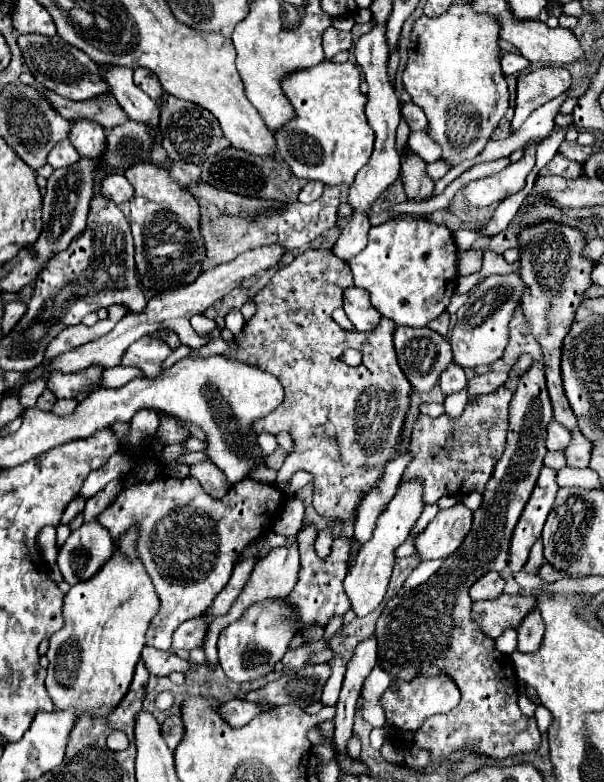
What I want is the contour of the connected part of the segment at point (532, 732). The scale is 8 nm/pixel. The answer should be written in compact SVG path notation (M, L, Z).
M533 364L521 378L519 386L515 390L515 396L509 406L508 428L506 435L505 452L495 464L493 476L487 482L487 488L483 490L483 502L481 508L473 512L473 526L471 532L465 536L463 544L459 550L449 556L439 572L431 576L425 584L419 588L411 590L401 590L395 598L391 598L381 612L375 628L375 638L377 638L377 664L391 676L391 682L409 682L415 678L415 674L421 676L447 676L451 678L459 692L461 692L461 702L453 712L441 714L441 716L431 716L425 720L425 724L417 732L387 732L387 738L393 736L393 740L407 748L407 746L417 746L421 750L427 750L431 754L431 762L439 764L443 760L451 760L451 756L459 750L467 750L479 756L487 756L493 760L505 760L505 758L515 758L527 752L535 752L541 744L541 732L537 728L535 716L525 716L519 706L517 706L517 696L519 696L519 682L511 664L511 658L501 654L495 648L493 640L487 640L471 624L471 598L469 598L469 588L471 584L481 578L483 574L495 570L501 572L507 566L507 552L509 552L509 540L511 532L521 516L521 510L525 508L531 490L537 482L537 476L543 468L543 458L545 458L545 434L547 434L547 424L553 418L551 412L551 400L547 396L547 386L543 384L543 366Z

